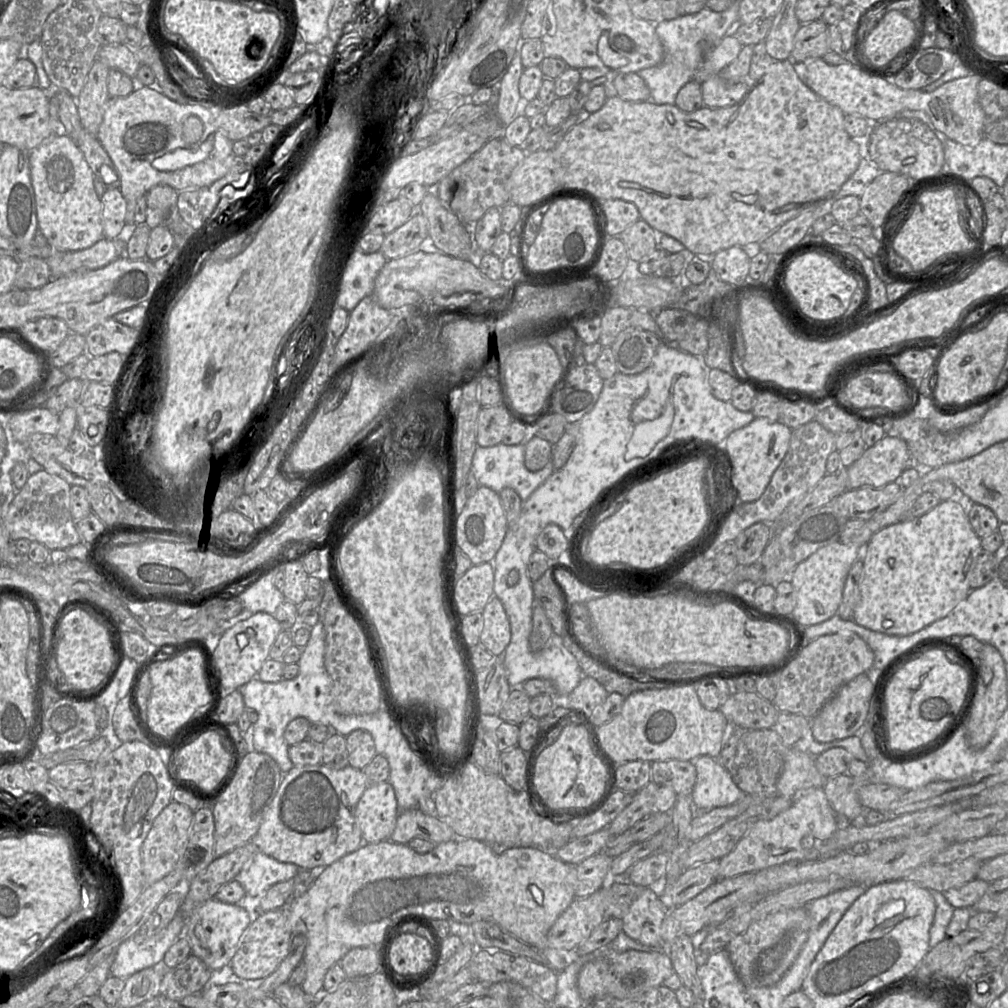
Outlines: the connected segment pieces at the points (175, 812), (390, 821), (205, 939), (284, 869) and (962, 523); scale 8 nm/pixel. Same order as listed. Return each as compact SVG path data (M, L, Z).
M171 801L156 817L141 846L142 872L145 888L161 880L174 870L181 860L192 825L194 811L184 804Z
M388 781L369 785L358 800L354 814L364 842L390 840L399 815L393 786Z
M212 898L199 906L188 918L182 936L187 938L191 953L213 971L230 964L250 924L251 915L244 908Z
M255 851L234 880L242 885L246 895L261 897L274 884L293 880L300 870L293 863L280 862Z
M957 496L941 501L924 515L889 525L872 535L864 546L860 600L853 620L865 628L895 636L916 633L949 614L964 600L970 588L970 574L983 552L981 538L973 530L967 515L967 503Z

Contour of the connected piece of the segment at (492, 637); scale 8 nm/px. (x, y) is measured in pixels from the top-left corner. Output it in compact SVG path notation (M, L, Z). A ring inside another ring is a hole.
M495 595L482 611L483 628L480 644L494 657L501 657L511 640L511 626L505 608Z

